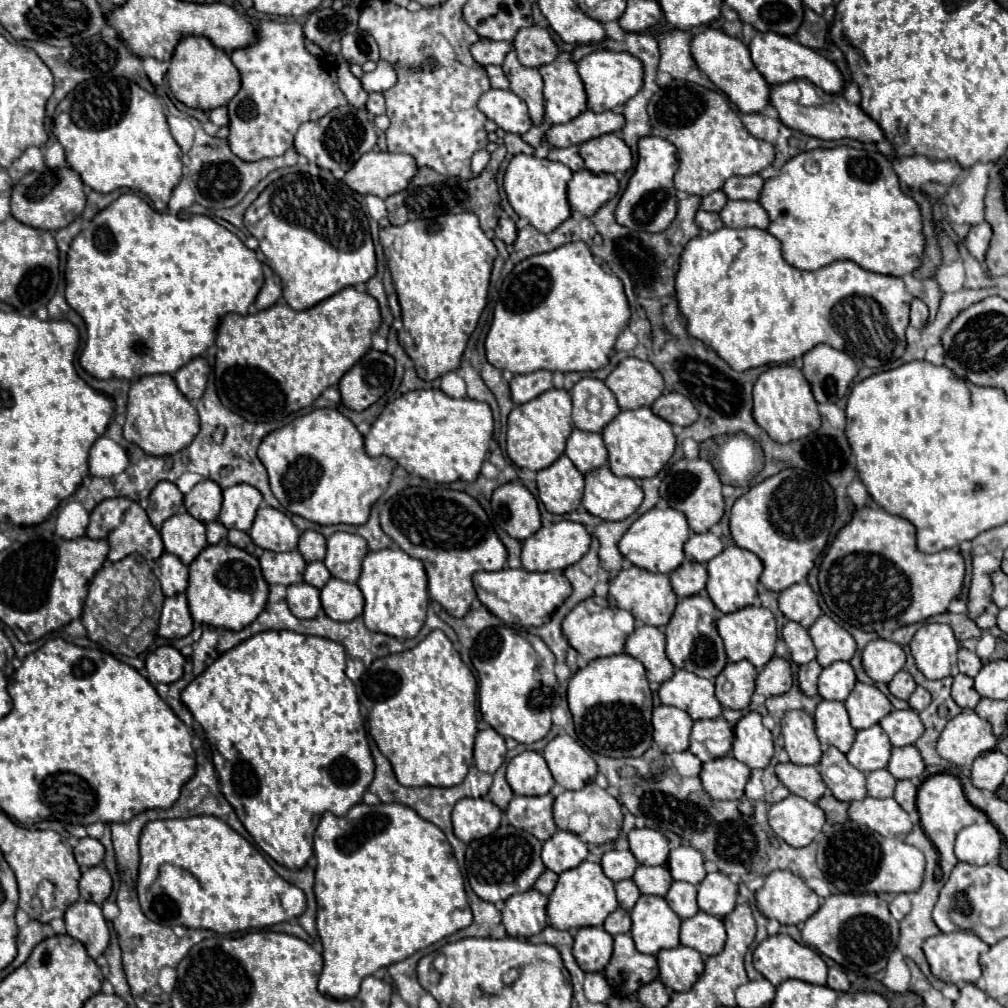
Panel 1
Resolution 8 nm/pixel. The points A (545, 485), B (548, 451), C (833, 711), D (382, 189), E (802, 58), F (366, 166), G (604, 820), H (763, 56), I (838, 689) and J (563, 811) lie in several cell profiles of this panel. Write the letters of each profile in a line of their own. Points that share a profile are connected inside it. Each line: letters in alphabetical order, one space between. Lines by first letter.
A
B
C
D F
E H
G J
I

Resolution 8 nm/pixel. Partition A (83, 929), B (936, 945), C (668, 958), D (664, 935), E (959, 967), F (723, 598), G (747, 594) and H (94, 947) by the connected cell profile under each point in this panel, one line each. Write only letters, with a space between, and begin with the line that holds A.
A H
B E
C
D
F G

